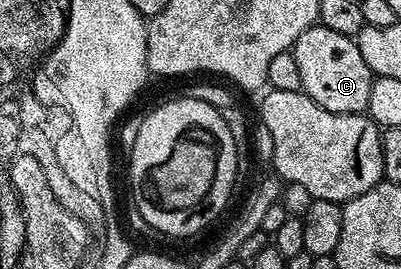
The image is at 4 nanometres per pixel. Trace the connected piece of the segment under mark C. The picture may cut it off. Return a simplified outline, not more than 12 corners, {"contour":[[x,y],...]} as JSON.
{"contour":[[317,22],[296,39],[302,91],[367,113],[374,73],[353,37]]}

